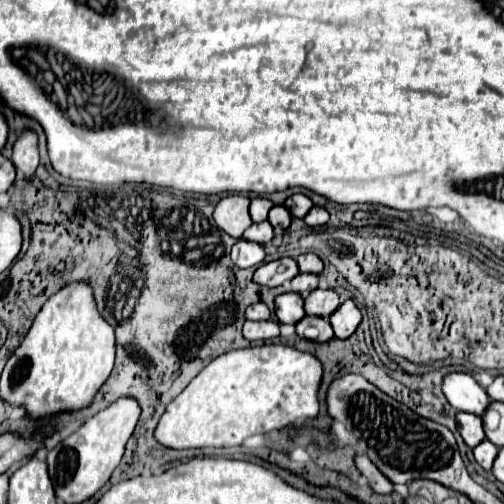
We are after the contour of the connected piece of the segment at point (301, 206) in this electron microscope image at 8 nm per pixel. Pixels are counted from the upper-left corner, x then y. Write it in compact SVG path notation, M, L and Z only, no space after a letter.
M294 194L294 196L290 196L290 198L284 202L284 206L290 210L292 216L304 218L314 204L312 204L312 200L310 200L306 194Z

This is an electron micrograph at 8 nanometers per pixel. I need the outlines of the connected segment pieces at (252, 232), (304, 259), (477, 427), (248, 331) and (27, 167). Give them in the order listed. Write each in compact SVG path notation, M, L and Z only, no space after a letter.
M268 220L260 222L260 224L252 224L250 228L246 228L244 232L244 238L246 240L252 240L252 242L258 242L258 244L266 244L272 240L272 226Z
M302 254L298 258L298 266L300 266L300 272L306 272L306 274L320 274L324 268L322 260L316 254Z
M460 412L460 414L456 416L456 422L458 422L458 430L460 430L464 442L466 442L470 448L472 448L472 446L478 446L478 444L486 438L480 416L474 416L474 414L468 414L468 412Z
M264 320L264 322L244 322L244 338L246 340L268 340L280 336L280 326L276 320Z
M32 130L20 132L18 140L14 142L12 162L18 170L18 176L32 178L38 168L38 136Z

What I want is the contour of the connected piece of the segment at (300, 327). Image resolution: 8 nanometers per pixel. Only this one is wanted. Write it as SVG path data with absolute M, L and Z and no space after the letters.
M304 316L296 324L296 332L300 338L308 338L314 342L328 342L334 338L330 322L326 318L320 318L320 316Z

